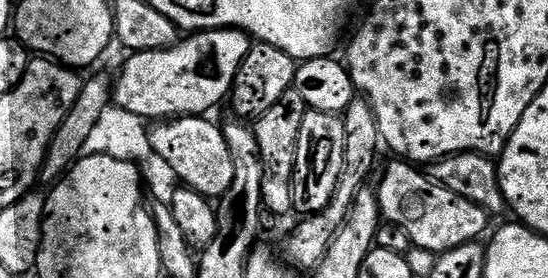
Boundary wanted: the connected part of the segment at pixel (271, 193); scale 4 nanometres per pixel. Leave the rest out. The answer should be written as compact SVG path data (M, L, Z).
M292 90L288 91L275 105L271 105L271 109L267 109L267 113L263 113L256 120L255 130L259 141L259 153L263 161L261 201L268 214L270 211L273 215L285 215L293 211L293 170L297 156L299 129L303 125L306 110L303 97L299 97L299 93Z

